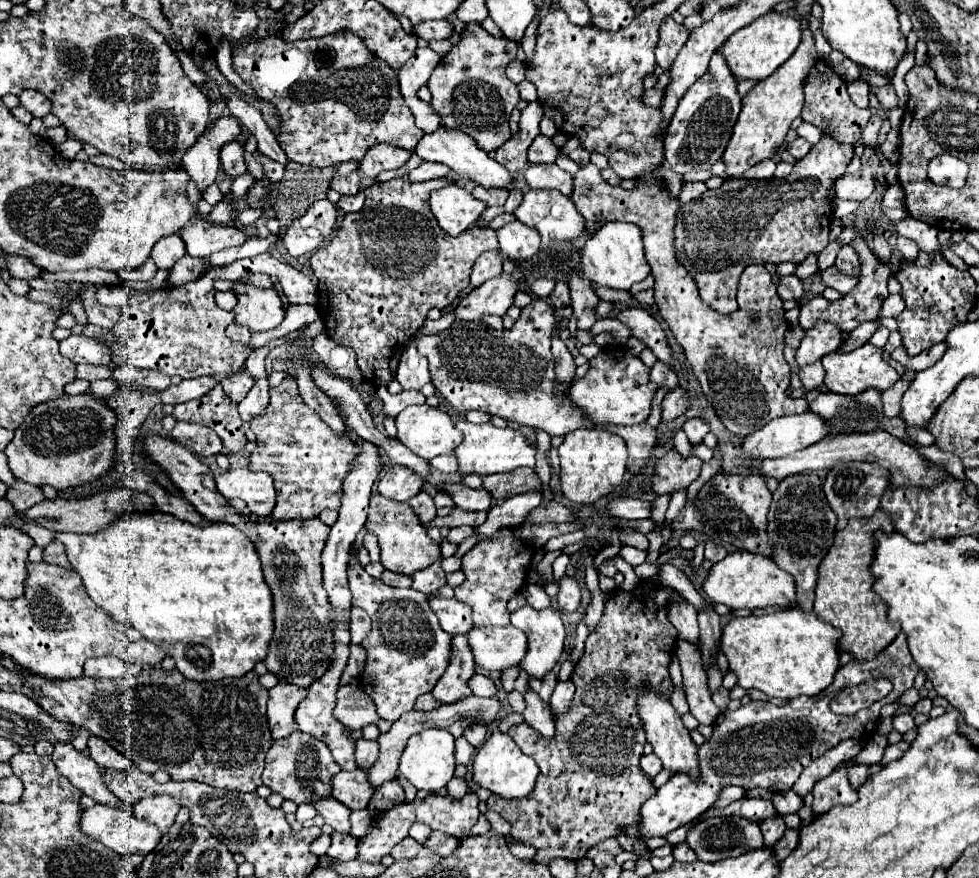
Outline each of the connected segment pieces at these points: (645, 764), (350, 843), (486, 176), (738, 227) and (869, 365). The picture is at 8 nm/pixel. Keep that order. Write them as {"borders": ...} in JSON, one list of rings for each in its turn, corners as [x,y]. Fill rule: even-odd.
{"borders":[[[[645,754],[645,756],[641,756],[641,770],[643,770],[649,778],[653,778],[653,776],[661,770],[659,758],[657,758],[655,754]]],[[[341,832],[331,834],[331,846],[327,854],[335,860],[353,860],[357,854],[357,838]]],[[[435,130],[431,134],[425,134],[419,140],[419,146],[415,148],[415,154],[421,160],[427,162],[439,162],[451,168],[451,172],[455,172],[459,178],[467,178],[467,180],[475,180],[479,186],[483,188],[505,188],[511,190],[513,188],[513,176],[507,172],[507,168],[503,168],[497,160],[489,158],[487,152],[479,150],[475,146],[475,142],[471,142],[471,136],[467,134],[459,134],[457,130]]],[[[831,134],[821,136],[819,144],[815,144],[809,154],[793,166],[793,172],[781,182],[781,178],[769,180],[747,180],[747,178],[731,178],[721,184],[717,190],[707,190],[699,198],[681,206],[677,214],[675,226],[675,248],[677,258],[687,270],[691,270],[693,278],[699,284],[699,294],[703,302],[715,308],[721,314],[731,314],[737,310],[737,280],[739,274],[749,264],[767,264],[767,262],[801,262],[807,254],[819,254],[827,246],[829,224],[831,224],[831,200],[829,186],[845,172],[849,160],[853,158],[853,146],[837,142]]],[[[869,342],[851,350],[851,352],[833,352],[831,356],[825,356],[821,360],[821,364],[827,372],[825,374],[825,386],[835,394],[859,394],[861,390],[867,390],[867,386],[875,386],[877,390],[887,390],[899,380],[897,370],[891,368],[881,358],[881,350],[877,350]]]]}

